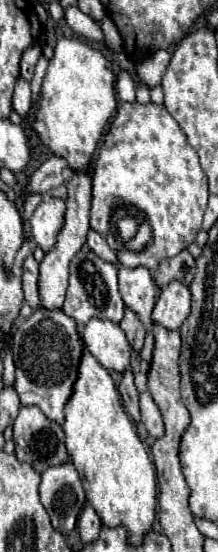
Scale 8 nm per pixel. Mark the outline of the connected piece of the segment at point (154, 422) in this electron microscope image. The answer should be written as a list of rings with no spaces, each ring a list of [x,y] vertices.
[[[148,392],[140,394],[140,410],[142,410],[142,422],[152,438],[162,438],[164,436],[164,422],[160,416],[160,410],[156,408],[152,396]]]

